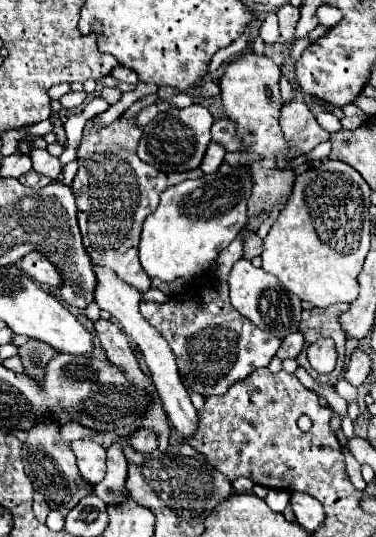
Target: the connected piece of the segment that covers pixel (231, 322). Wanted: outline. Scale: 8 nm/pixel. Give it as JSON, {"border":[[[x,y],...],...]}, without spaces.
{"border":[[[214,275],[192,281],[182,295],[174,295],[166,303],[140,301],[140,311],[174,351],[182,383],[204,397],[224,395],[238,379],[248,377],[254,369],[268,367],[282,343],[278,337],[258,329],[250,319],[242,317],[230,303],[228,283]]]}

